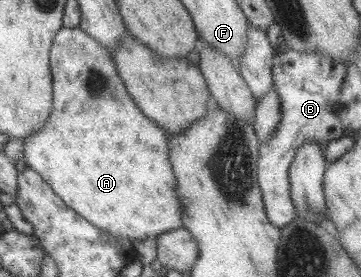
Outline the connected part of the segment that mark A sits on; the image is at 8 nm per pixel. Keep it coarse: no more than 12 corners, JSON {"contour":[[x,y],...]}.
{"contour":[[63,26],[52,108],[23,140],[80,217],[144,241],[182,227],[167,134],[111,53]]}

